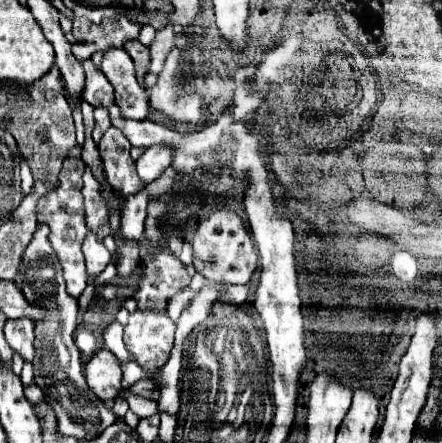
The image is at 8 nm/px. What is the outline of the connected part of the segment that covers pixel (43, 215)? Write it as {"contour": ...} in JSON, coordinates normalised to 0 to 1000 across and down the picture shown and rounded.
{"contour":[[[181,332],[158,336],[140,391],[136,391],[136,418],[100,440],[81,463],[86,499],[113,508],[113,549],[136,585],[145,630],[154,643],[154,661],[167,670],[179,666],[179,655],[195,652],[195,596],[186,576],[186,544],[195,535],[195,499],[190,499],[190,458],[186,458],[186,391],[190,391],[190,363],[181,359]]]}

